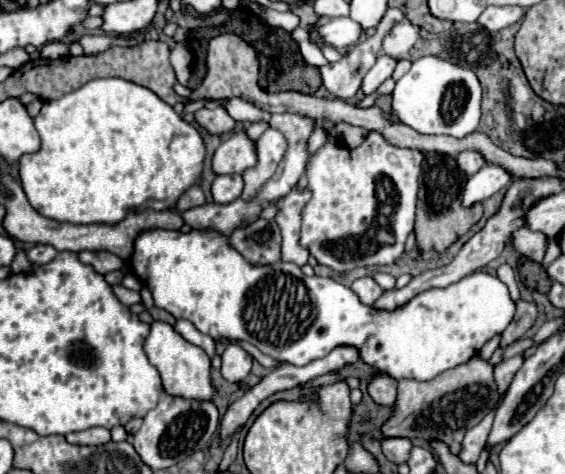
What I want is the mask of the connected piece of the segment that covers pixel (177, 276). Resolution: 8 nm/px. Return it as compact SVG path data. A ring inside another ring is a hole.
M174 230L142 232L136 238L134 254L128 266L130 272L150 288L154 304L158 308L164 308L174 318L190 320L200 332L212 336L214 340L222 336L230 340L246 340L254 344L262 354L296 366L304 366L310 360L322 358L340 344L356 346L366 364L388 372L396 380L414 378L418 382L428 382L450 368L466 364L490 338L506 330L516 312L516 304L512 302L506 284L498 276L486 272L472 272L448 288L422 292L414 296L404 308L392 312L374 312L370 306L362 304L348 286L332 278L308 278L296 264L248 264L234 248L228 246L226 236L212 230L192 230L188 234Z

